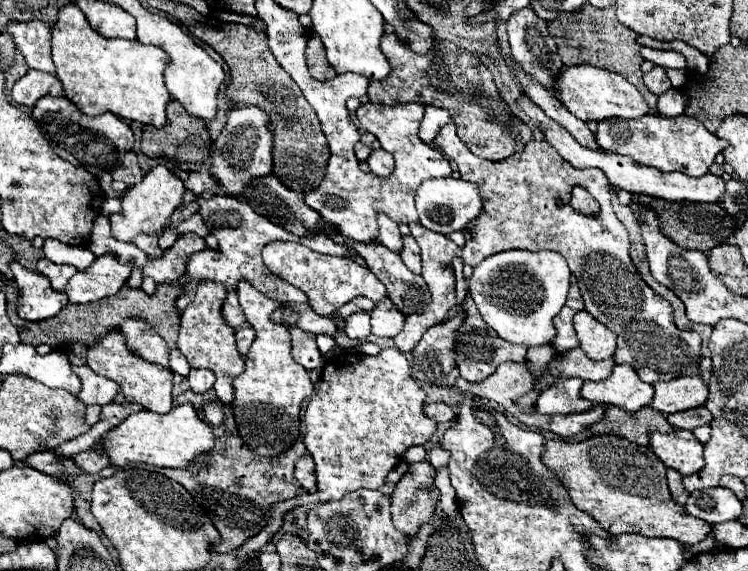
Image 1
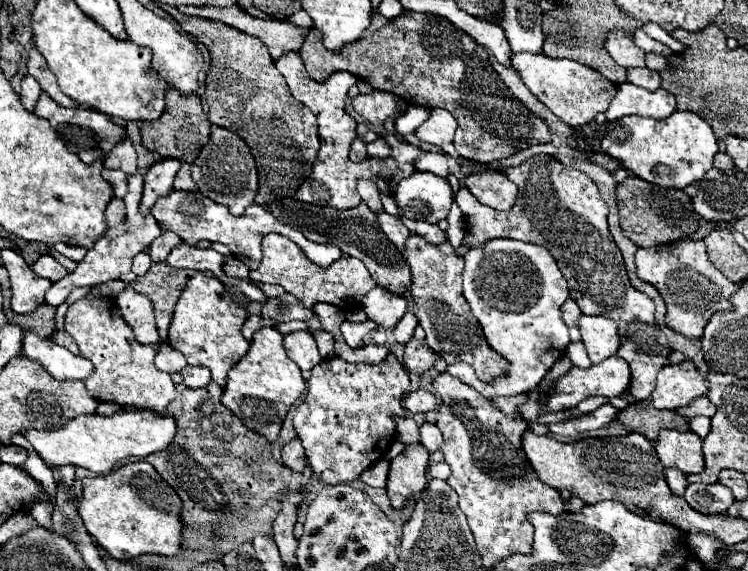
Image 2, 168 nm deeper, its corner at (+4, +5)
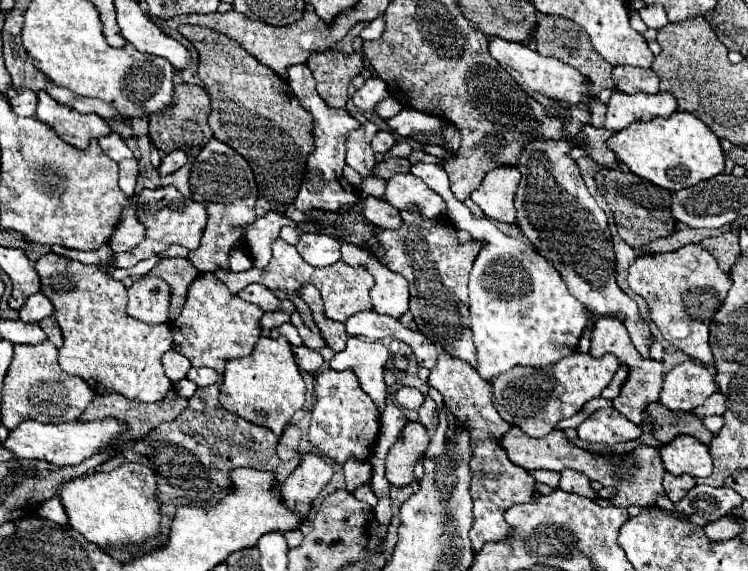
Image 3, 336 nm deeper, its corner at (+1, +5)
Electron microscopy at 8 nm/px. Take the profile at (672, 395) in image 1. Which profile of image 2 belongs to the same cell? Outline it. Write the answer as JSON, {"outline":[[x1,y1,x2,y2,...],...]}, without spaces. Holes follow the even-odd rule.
{"outline":[[686,360,682,364,664,366,658,372,658,384,650,394,656,408,676,410,708,392,704,376,696,370,694,362]]}

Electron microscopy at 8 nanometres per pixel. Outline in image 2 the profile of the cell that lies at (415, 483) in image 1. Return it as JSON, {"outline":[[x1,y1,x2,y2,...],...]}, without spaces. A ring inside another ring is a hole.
{"outline":[[416,442,416,444,406,444,404,452,390,460,386,492,392,508,396,510,404,508,406,500,426,486,428,456,430,456,428,450,420,442]]}

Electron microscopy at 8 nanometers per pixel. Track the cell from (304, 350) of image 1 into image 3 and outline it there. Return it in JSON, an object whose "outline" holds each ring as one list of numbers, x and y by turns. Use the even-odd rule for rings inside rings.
{"outline":[[293,346,295,360,301,370,305,372,317,372,323,366,323,356,317,350,309,350,307,346]]}

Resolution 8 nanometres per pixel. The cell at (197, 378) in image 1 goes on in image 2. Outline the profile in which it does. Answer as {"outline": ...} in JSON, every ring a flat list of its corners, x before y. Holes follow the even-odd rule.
{"outline":[[186,366,182,372,182,378,184,378,184,384,188,388,204,388,212,382,212,376,210,376,210,370,208,368,200,368,200,366]]}

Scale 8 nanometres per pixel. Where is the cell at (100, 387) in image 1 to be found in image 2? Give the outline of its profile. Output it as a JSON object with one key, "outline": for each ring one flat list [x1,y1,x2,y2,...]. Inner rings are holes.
{"outline":[[24,330,22,354,44,364,48,374,56,380,84,380,92,374,92,364,82,356,74,356,66,348,54,344,50,338,40,338]]}

